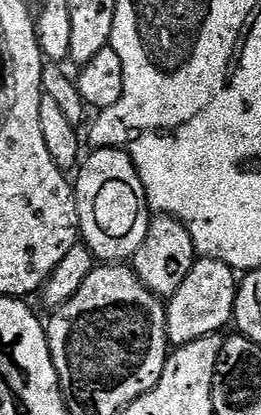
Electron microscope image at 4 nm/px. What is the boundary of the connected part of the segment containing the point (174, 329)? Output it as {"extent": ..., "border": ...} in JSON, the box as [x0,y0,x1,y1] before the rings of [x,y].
{"extent":[165,256,238,349],"border":[[[206,256],[194,260],[191,274],[183,278],[179,290],[175,290],[175,294],[167,300],[165,313],[170,345],[174,349],[182,348],[184,344],[195,342],[204,336],[220,333],[220,328],[230,327],[238,283],[238,273],[227,266],[227,262],[219,262]]]}

